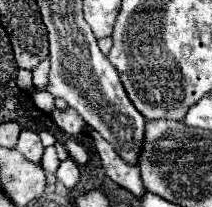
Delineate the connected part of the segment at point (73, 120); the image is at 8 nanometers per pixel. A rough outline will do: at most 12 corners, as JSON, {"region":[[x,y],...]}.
{"region":[[55,110],[55,124],[67,134],[79,134],[85,128],[75,110]]}

